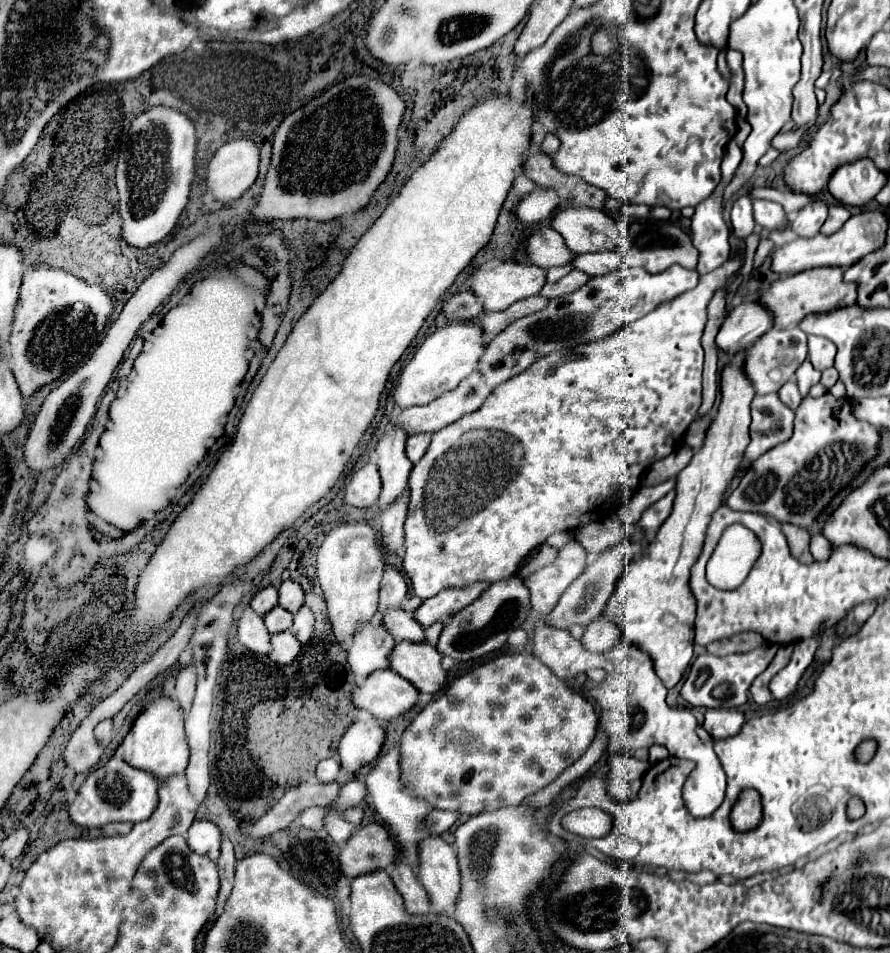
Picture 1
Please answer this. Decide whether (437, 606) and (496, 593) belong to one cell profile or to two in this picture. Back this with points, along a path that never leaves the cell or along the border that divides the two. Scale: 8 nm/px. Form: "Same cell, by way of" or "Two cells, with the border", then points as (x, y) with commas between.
Two cells, with the border (445, 624), (448, 624), (449, 620), (456, 613), (459, 613), (464, 607), (471, 605), (478, 599), (489, 587), (489, 584)

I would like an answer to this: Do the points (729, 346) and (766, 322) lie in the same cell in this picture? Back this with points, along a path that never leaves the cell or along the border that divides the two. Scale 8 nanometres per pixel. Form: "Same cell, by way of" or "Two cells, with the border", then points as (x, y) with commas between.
Same cell, by way of (729, 344), (748, 326)

